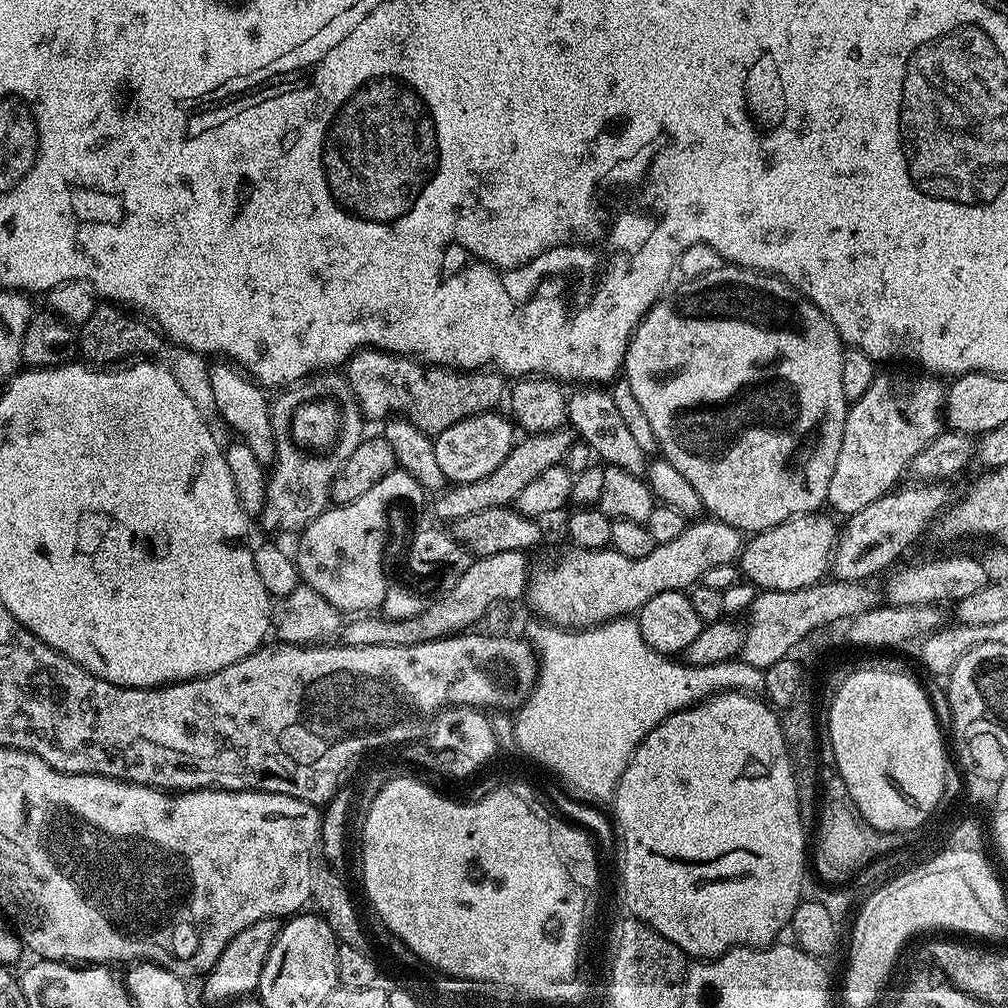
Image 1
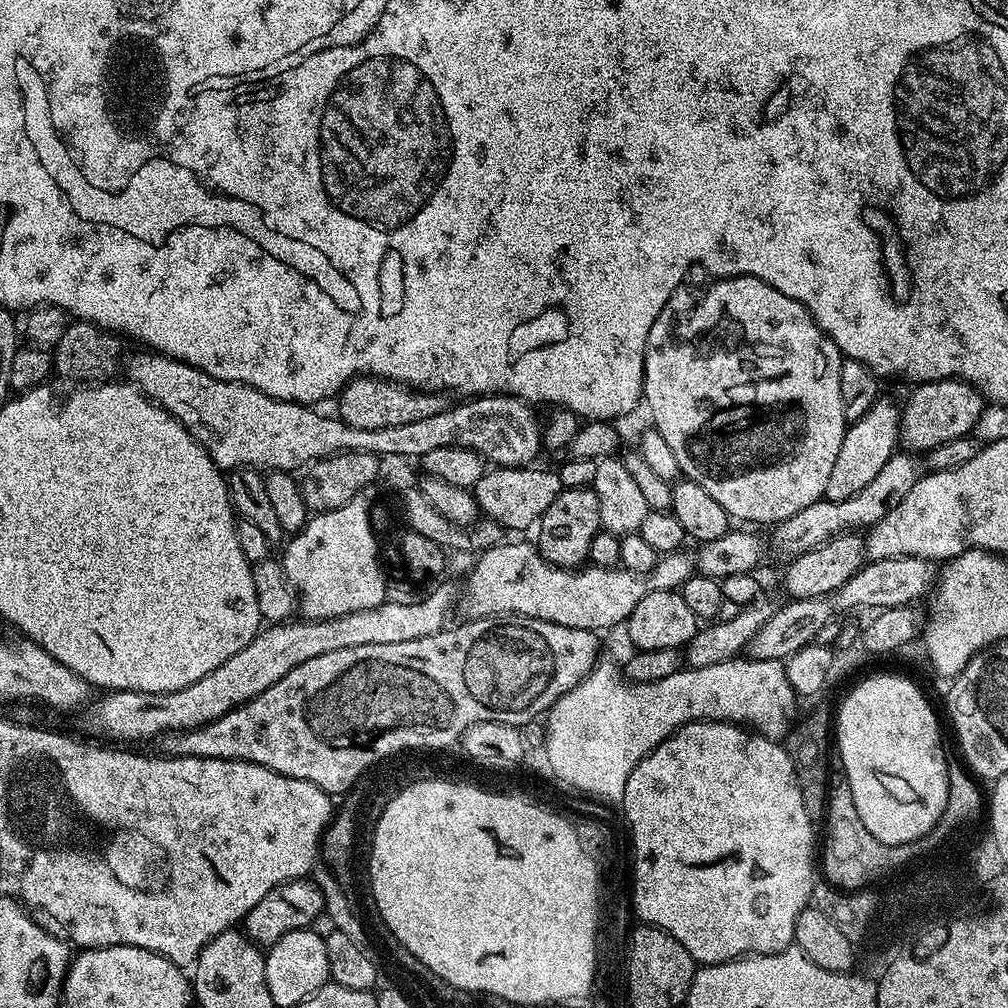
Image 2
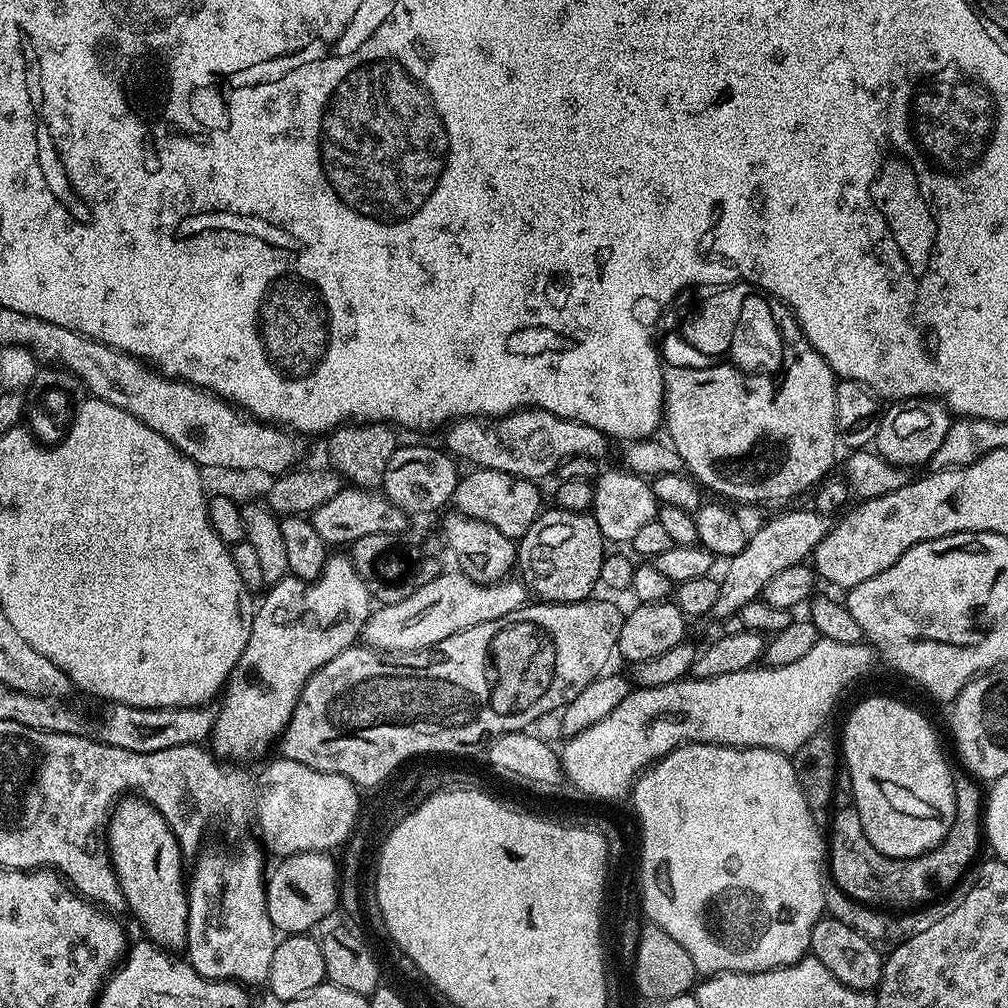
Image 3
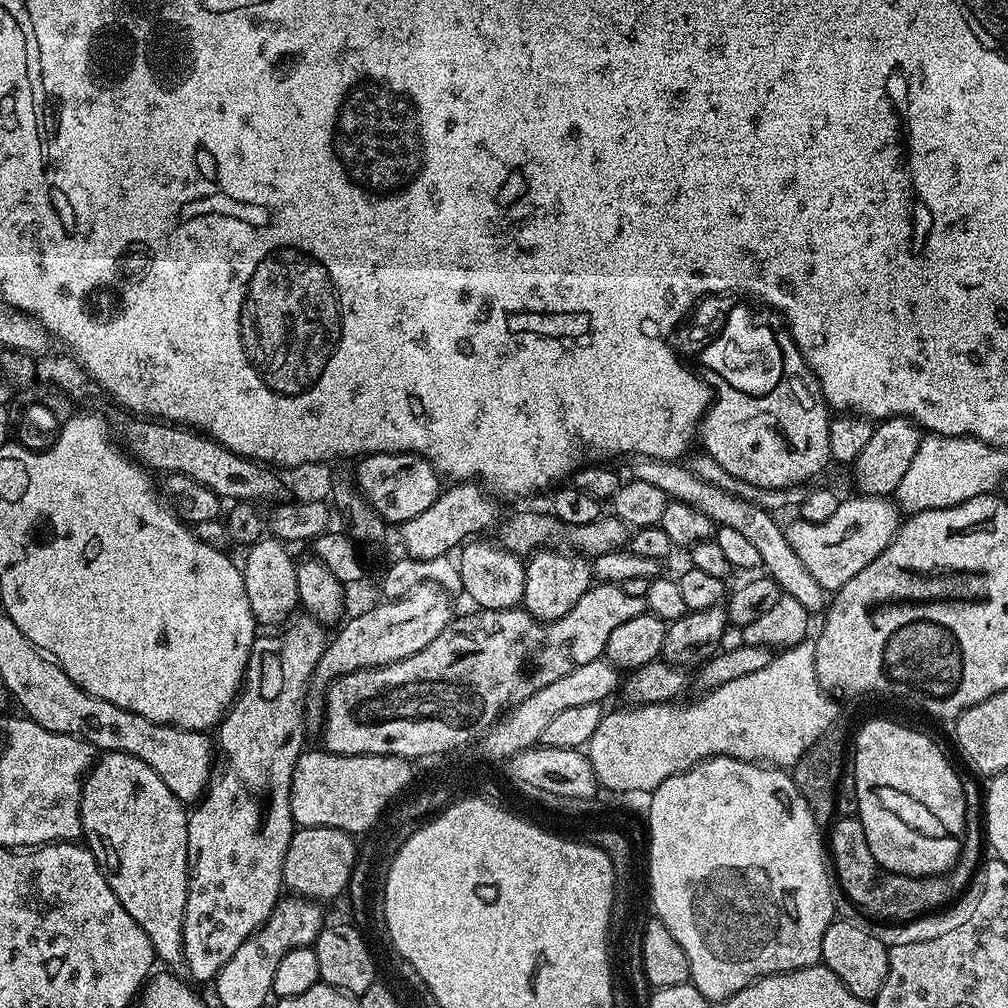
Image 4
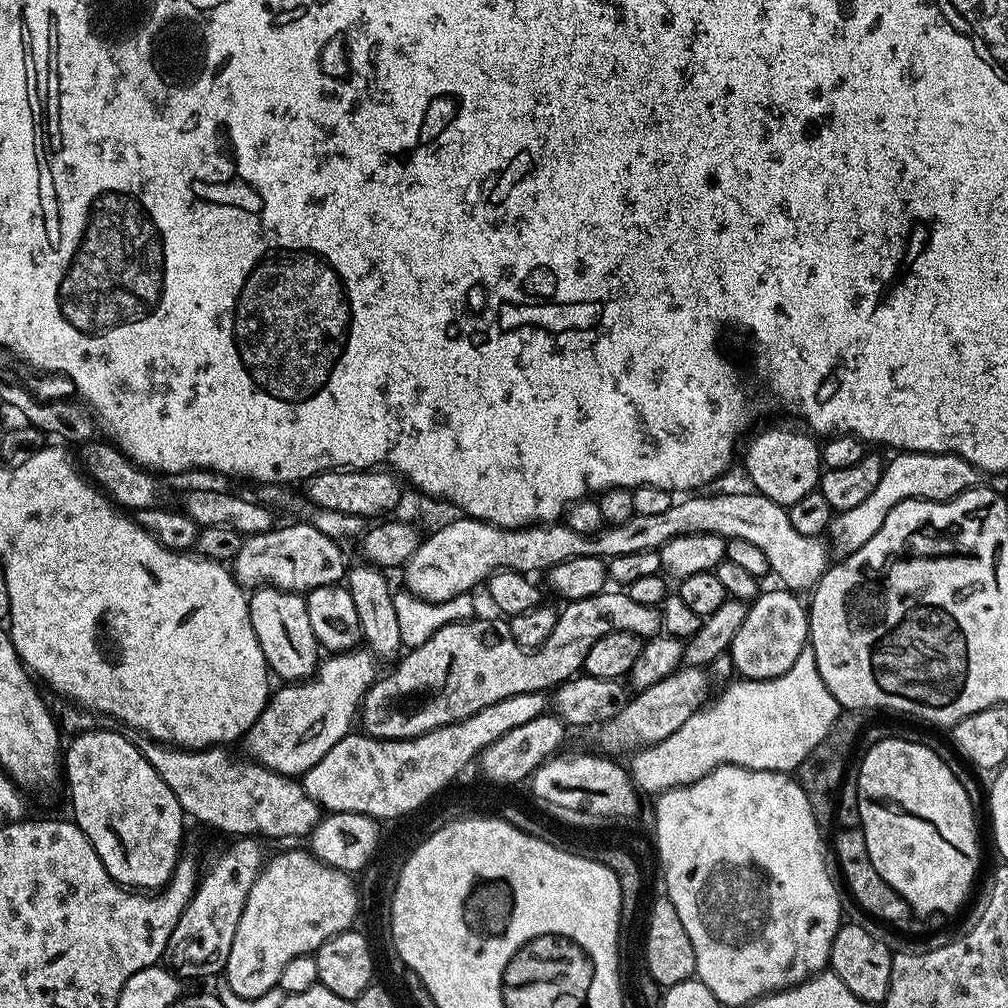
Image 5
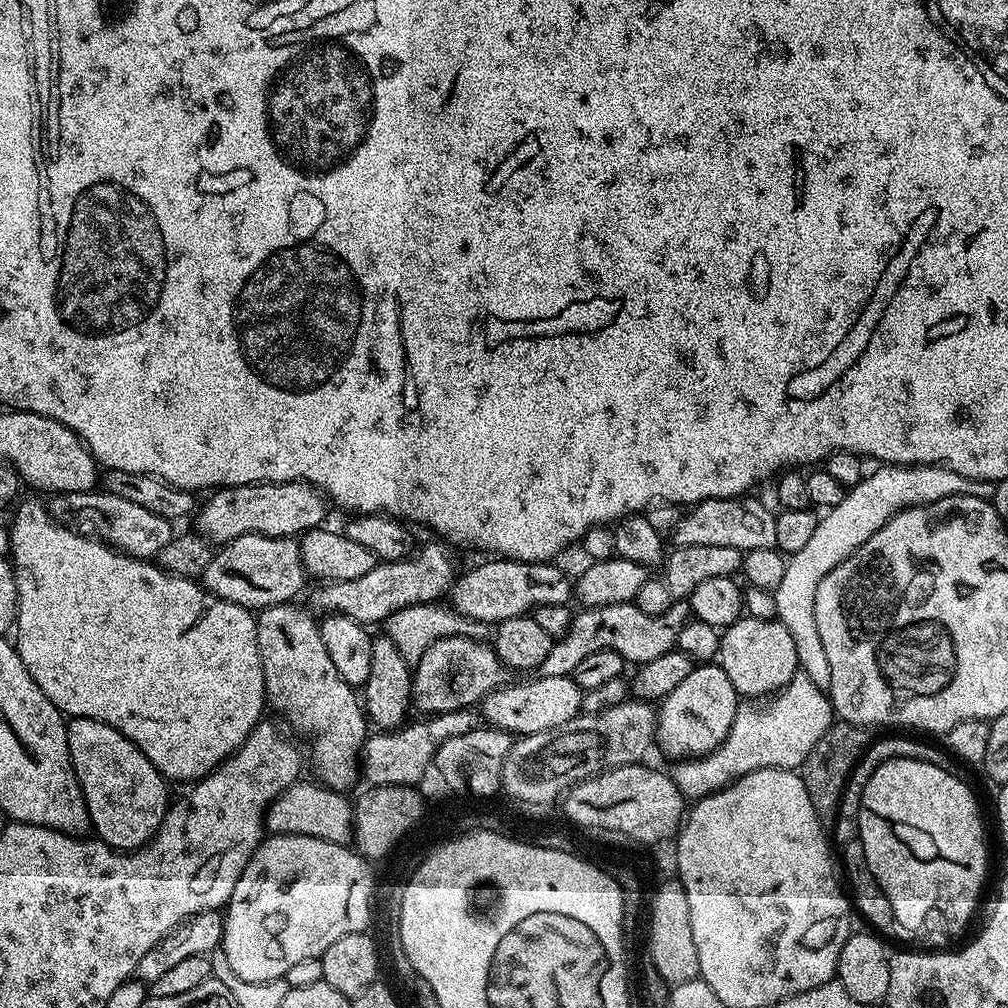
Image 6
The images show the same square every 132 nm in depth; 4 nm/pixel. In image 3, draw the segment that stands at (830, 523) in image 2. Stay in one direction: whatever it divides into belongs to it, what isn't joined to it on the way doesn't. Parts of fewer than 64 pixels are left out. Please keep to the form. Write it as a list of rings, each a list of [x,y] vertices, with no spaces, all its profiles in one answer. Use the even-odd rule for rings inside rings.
[[[815,510],[809,512],[784,512],[773,520],[768,520],[757,532],[753,531],[742,554],[727,561],[728,573],[720,580],[718,602],[714,602],[711,615],[717,621],[724,621],[731,615],[739,613],[746,602],[757,599],[764,587],[782,570],[805,563],[816,551],[816,544],[828,532],[830,520],[827,515]]]

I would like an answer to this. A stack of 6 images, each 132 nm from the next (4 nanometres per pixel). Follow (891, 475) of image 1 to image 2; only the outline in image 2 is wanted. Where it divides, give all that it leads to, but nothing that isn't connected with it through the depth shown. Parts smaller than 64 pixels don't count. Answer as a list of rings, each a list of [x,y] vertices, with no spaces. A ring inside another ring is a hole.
[[[887,398],[876,401],[874,406],[861,420],[847,425],[842,438],[842,450],[838,450],[838,459],[834,462],[834,470],[830,470],[830,479],[826,481],[823,499],[842,502],[842,498],[850,498],[862,490],[878,475],[878,470],[886,466],[886,462],[897,451],[900,439],[901,409],[895,408]]]

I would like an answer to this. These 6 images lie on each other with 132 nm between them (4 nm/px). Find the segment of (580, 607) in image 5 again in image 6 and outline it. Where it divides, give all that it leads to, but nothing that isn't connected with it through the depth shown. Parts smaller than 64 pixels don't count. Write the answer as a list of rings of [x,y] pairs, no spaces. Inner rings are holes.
[[[687,599],[672,603],[666,614],[642,614],[636,603],[611,604],[597,608],[581,607],[572,617],[572,625],[563,636],[553,643],[550,654],[541,662],[541,676],[571,676],[572,671],[586,658],[586,654],[598,654],[598,650],[614,650],[632,666],[654,662],[662,654],[676,648],[676,639],[682,626],[690,619],[690,604]],[[447,636],[434,642],[425,650],[420,660],[415,661],[412,674],[412,702],[415,711],[428,712],[424,714],[439,714],[454,712],[458,708],[471,709],[479,705],[484,697],[505,683],[506,669],[504,663],[496,657],[495,647],[483,640],[471,640],[461,636]]]

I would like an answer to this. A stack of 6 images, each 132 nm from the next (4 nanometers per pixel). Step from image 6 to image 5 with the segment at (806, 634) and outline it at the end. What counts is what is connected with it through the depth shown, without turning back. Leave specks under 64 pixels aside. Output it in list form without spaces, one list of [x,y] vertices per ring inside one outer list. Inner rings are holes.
[[[901,451],[892,461],[883,465],[883,472],[878,484],[858,506],[845,512],[837,512],[832,517],[826,536],[830,548],[837,557],[849,556],[858,546],[866,546],[874,534],[878,534],[878,526],[886,522],[886,514],[898,502],[907,500],[952,500],[968,488],[977,487],[981,483],[982,473],[966,458],[956,456],[953,452],[906,452]]]

